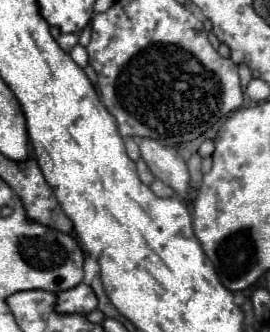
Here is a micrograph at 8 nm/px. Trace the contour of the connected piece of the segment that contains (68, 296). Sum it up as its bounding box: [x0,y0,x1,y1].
[54,284,98,314]

